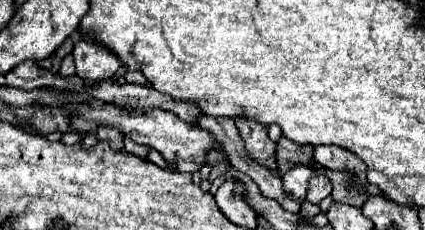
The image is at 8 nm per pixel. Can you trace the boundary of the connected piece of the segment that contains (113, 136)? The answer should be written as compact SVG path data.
M101 126L99 130L95 130L95 134L97 134L97 138L101 142L107 140L111 144L111 148L115 148L115 150L121 150L123 148L123 134L119 134L119 130L109 128L109 126Z

